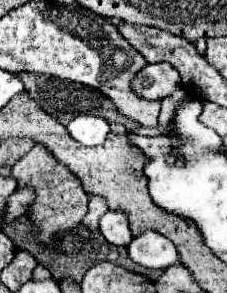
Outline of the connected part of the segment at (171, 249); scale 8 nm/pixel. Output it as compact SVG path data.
M143 232L141 236L133 238L133 242L127 246L127 252L133 262L155 270L181 262L177 248L157 232Z

